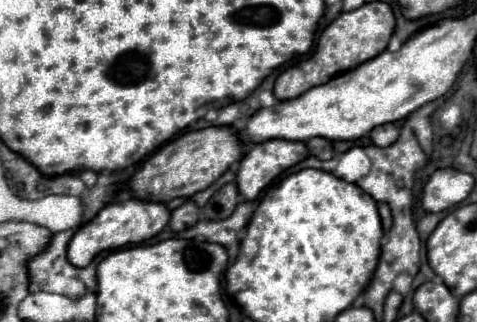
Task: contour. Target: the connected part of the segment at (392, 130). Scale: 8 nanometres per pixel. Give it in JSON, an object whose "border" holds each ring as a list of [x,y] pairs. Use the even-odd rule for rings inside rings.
{"border":[[[385,124],[371,130],[371,140],[375,146],[391,146],[397,138],[399,138],[399,130],[395,128],[395,124]]]}

